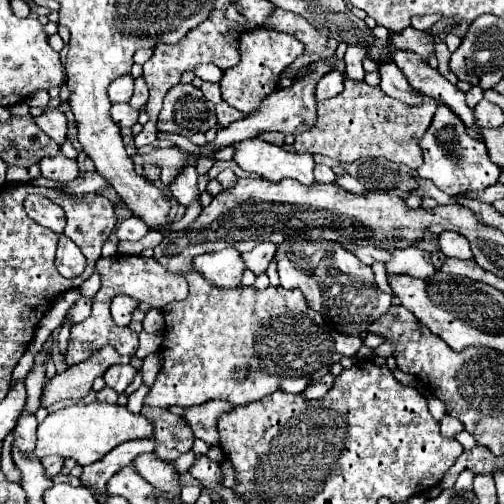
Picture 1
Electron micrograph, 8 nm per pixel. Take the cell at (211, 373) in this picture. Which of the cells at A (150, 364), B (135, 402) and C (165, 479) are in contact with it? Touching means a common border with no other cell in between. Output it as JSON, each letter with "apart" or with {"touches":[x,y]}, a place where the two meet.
{"A":{"touches":[159,369]},"B":{"touches":[145,395]},"C":"apart"}

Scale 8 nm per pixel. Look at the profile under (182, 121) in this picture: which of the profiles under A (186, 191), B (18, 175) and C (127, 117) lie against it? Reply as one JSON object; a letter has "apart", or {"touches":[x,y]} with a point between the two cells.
{"A":"apart","B":"apart","C":"apart"}

